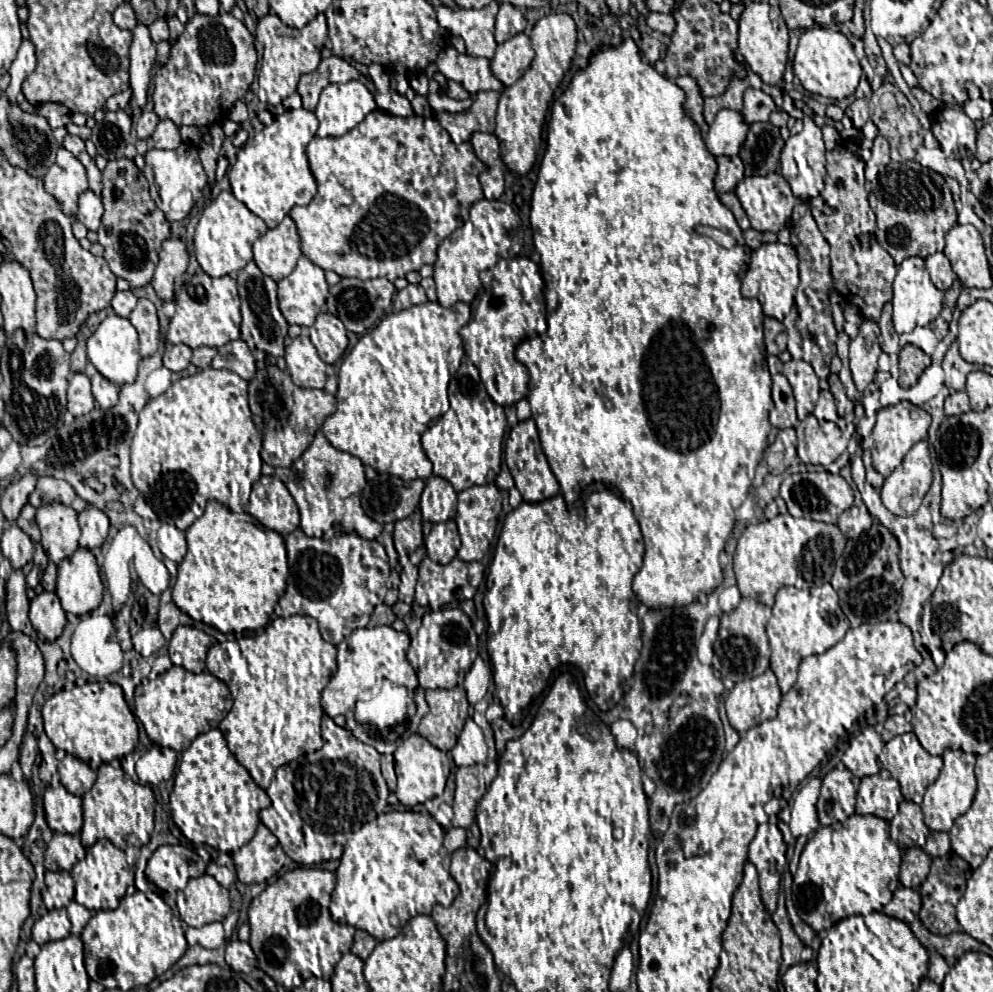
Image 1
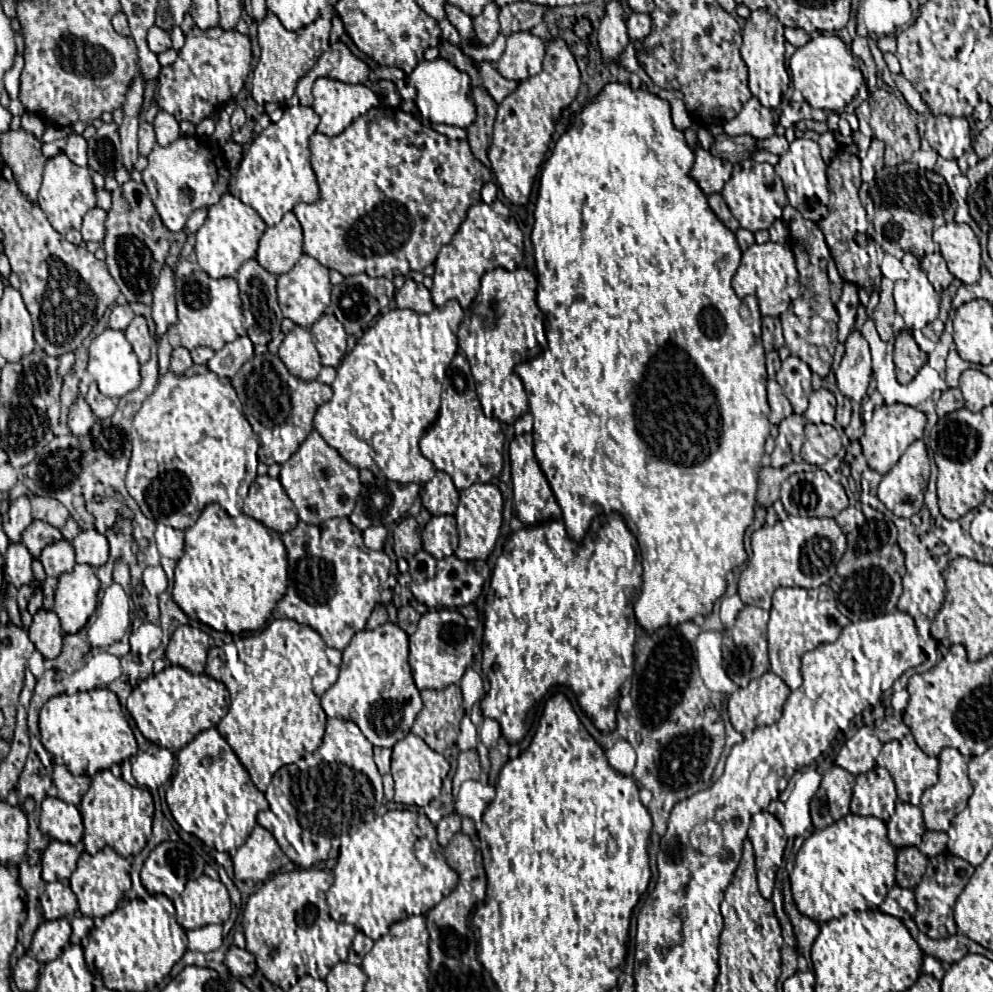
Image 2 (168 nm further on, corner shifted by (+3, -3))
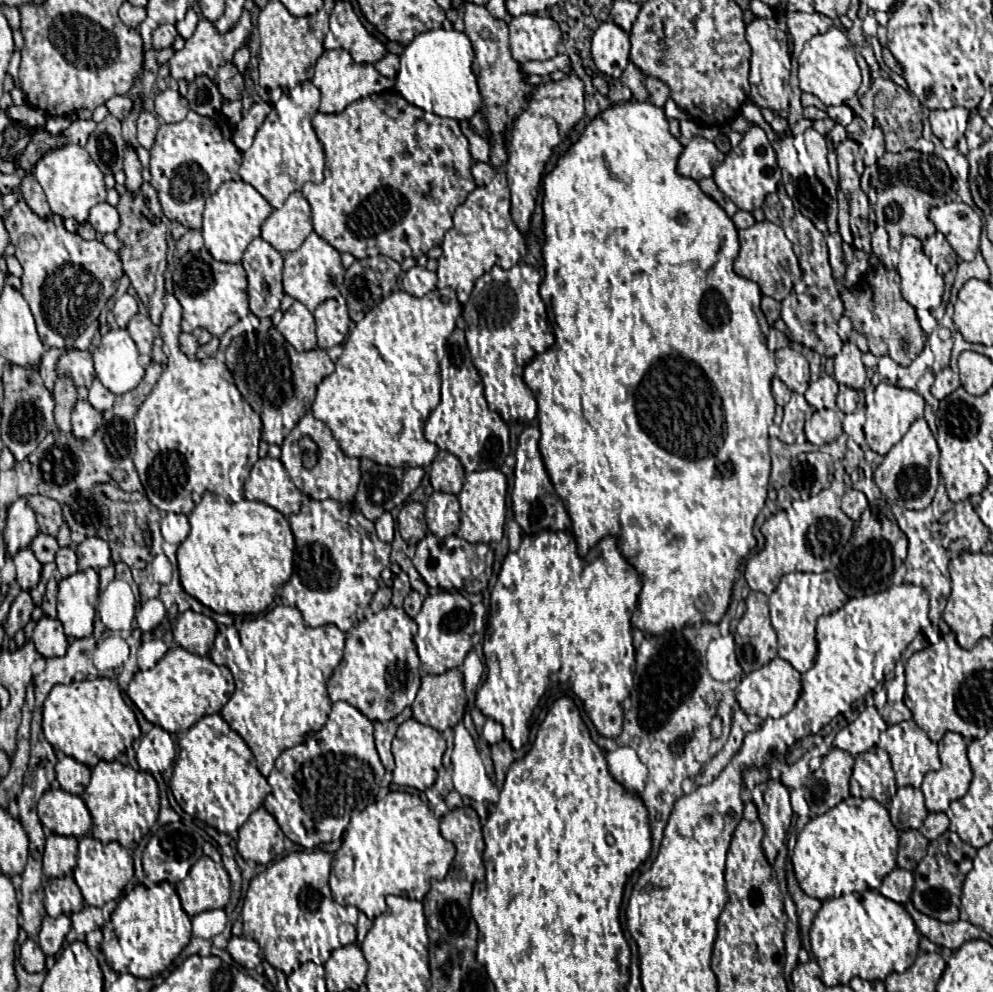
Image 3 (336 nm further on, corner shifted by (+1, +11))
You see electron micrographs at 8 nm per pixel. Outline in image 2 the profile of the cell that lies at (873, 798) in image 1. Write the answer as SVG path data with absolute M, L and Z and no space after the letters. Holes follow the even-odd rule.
M873 768L857 776L850 812L860 816L877 816L883 822L895 813L895 784L885 768Z

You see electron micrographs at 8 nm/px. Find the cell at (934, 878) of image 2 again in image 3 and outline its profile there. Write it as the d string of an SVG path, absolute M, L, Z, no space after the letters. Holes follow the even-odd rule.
M945 832L943 836L933 840L929 844L927 856L913 870L913 876L915 876L915 888L911 894L913 906L919 912L931 918L937 918L941 922L957 920L959 906L961 906L961 886L967 872L971 870L971 860L975 858L975 854L977 850L971 844L963 842L955 832Z

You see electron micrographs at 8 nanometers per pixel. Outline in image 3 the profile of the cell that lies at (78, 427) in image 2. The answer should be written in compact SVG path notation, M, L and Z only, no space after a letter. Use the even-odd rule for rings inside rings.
M77 402L71 422L73 422L73 436L87 440L99 428L101 414L89 402Z

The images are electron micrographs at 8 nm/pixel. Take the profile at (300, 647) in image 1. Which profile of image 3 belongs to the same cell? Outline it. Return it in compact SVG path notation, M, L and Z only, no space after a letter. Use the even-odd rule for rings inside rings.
M275 606L267 614L241 620L237 628L221 627L217 632L209 656L231 670L236 689L221 716L247 742L263 776L269 776L283 750L301 744L307 734L325 726L331 712L325 684L341 662L343 648L345 634L339 628L333 624L309 628L303 624L301 612L291 606Z

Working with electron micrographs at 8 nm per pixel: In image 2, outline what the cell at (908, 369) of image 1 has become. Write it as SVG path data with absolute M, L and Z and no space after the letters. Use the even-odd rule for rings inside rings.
M903 330L899 334L899 338L895 340L895 370L897 370L897 380L901 384L909 384L915 374L925 366L927 362L927 354L923 350L919 350L917 342L913 340L911 332Z

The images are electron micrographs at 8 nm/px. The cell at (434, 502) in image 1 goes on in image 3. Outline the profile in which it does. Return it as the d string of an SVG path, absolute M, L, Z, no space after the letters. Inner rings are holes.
M441 450L431 464L431 486L439 492L459 494L465 482L465 470L459 458L447 450Z

